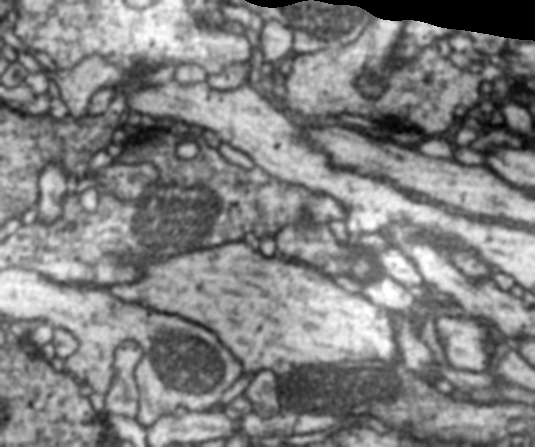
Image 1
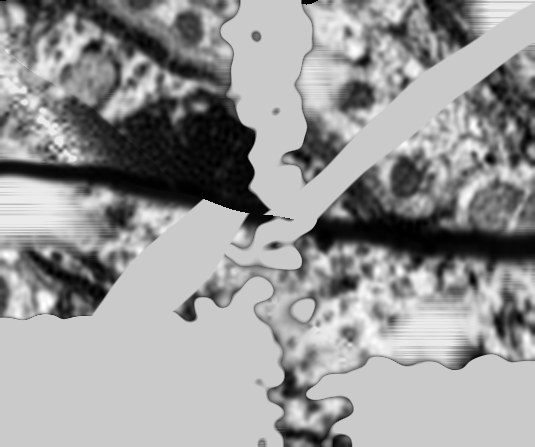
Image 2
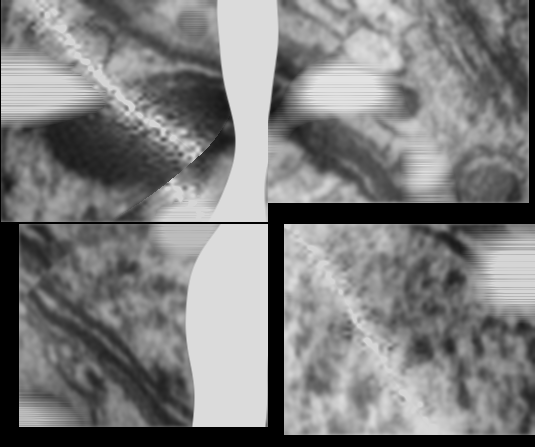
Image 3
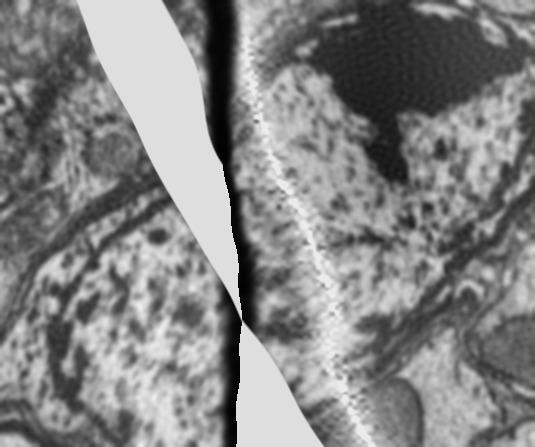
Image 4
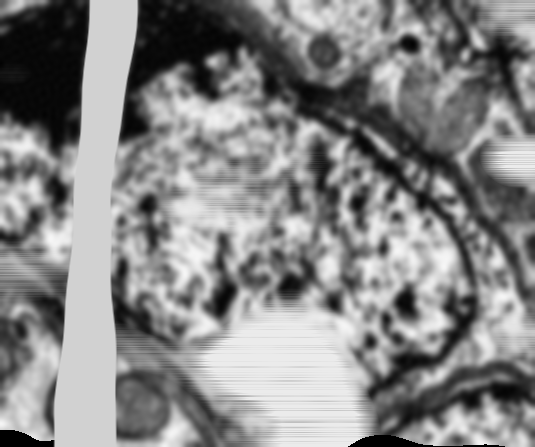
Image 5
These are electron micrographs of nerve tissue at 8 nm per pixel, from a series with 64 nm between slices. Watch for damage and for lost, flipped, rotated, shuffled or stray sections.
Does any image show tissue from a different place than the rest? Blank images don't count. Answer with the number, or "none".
1

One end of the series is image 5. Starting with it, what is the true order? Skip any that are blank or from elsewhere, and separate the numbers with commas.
5, 2, 3, 4

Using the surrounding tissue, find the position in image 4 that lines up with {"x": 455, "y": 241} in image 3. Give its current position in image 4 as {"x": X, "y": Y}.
{"x": 162, "y": 199}

